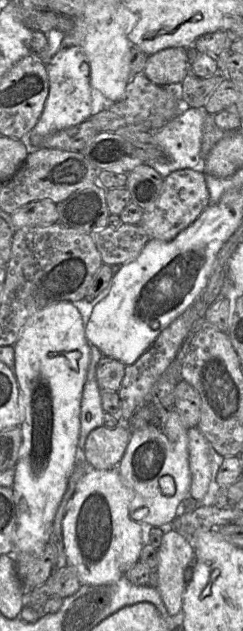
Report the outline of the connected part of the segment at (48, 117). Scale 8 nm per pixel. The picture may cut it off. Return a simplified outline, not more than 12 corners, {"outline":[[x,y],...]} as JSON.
{"outline":[[81,45],[46,65],[49,92],[31,135],[92,116],[94,90]]}

